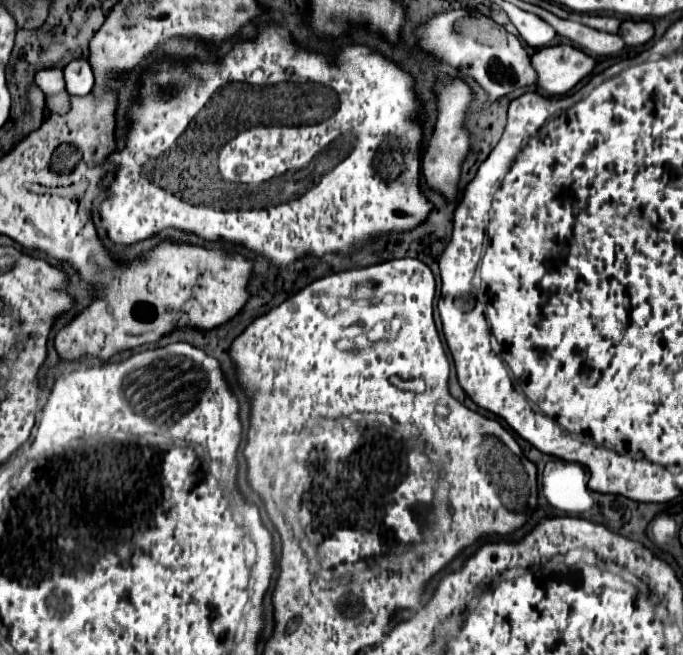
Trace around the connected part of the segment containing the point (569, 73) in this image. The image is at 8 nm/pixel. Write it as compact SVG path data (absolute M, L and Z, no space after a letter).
M573 45L543 47L531 57L531 61L539 75L537 85L549 95L565 95L597 65L591 55Z

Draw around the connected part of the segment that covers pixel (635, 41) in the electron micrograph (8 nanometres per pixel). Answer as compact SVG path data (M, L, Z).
M633 19L623 21L619 29L619 35L623 37L625 45L643 45L653 37L653 33L655 29L649 21L633 21Z

